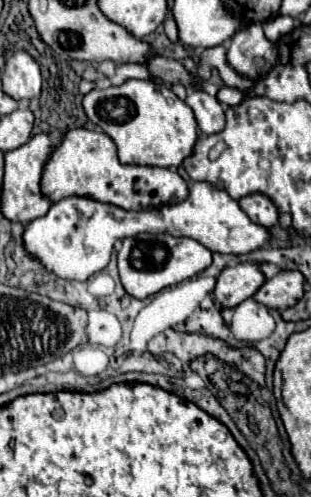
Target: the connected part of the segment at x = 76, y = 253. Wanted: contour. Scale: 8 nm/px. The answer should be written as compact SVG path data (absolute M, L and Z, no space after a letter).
M197 181L191 185L191 193L183 203L163 205L151 211L125 211L117 205L79 195L65 197L53 203L47 215L25 223L23 249L25 255L37 259L57 277L87 281L91 275L107 267L113 241L139 233L169 233L173 237L191 237L209 251L235 255L261 249L269 241L267 229L249 221L235 199L211 183Z

